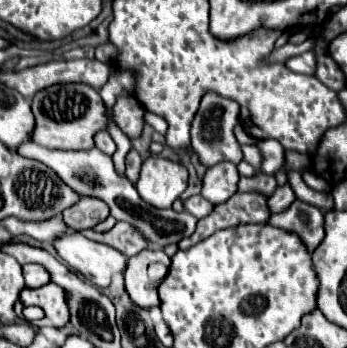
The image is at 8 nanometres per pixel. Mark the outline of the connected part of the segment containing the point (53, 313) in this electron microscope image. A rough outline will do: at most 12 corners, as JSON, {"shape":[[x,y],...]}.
{"shape":[[54,283],[24,289],[22,305],[46,313],[36,327],[64,327],[66,295]]}

